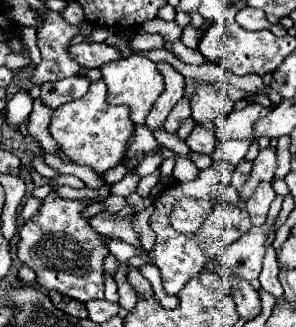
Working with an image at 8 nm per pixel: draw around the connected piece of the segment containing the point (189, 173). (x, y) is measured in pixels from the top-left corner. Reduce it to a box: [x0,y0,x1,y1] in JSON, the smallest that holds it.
[160,148,200,180]

